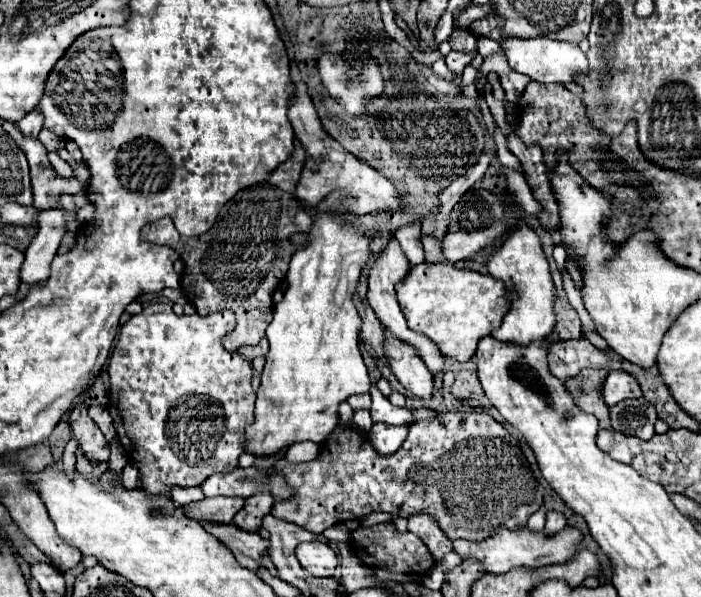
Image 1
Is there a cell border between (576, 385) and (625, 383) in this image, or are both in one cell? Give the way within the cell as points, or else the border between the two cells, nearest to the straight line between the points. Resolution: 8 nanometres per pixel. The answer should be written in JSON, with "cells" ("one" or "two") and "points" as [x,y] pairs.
{"cells":"two","points":[[609,370],[608,376],[606,377],[606,380],[604,381],[602,387],[603,400],[609,408]]}

